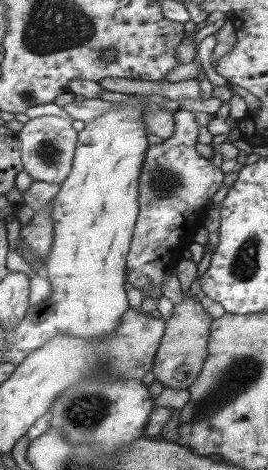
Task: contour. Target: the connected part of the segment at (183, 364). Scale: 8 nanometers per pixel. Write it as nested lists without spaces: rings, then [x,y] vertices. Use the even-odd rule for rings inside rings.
[[[194,290],[190,297],[188,297],[188,293],[183,294],[182,302],[176,305],[174,317],[166,322],[165,337],[162,339],[152,369],[154,379],[159,381],[164,388],[189,389],[200,376],[209,357],[210,330],[212,330],[214,319],[212,319],[212,315],[206,313],[204,305],[193,297],[195,293],[196,296],[201,296]]]

